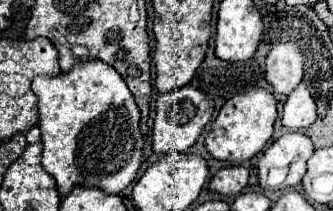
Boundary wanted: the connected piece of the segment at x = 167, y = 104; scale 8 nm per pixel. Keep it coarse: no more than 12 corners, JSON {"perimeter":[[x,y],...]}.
{"perimeter":[[192,85],[156,99],[152,147],[184,153],[214,113]]}

